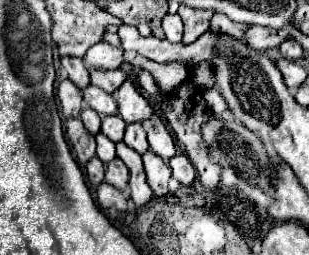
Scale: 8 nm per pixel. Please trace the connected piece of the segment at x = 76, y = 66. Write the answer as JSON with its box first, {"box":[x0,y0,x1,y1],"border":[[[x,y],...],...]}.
{"box":[62,57,90,91],"border":[[[62,57],[62,67],[68,73],[68,79],[78,85],[80,91],[84,91],[90,85],[90,77],[88,77],[88,69],[82,65],[82,59],[76,57]]]}

